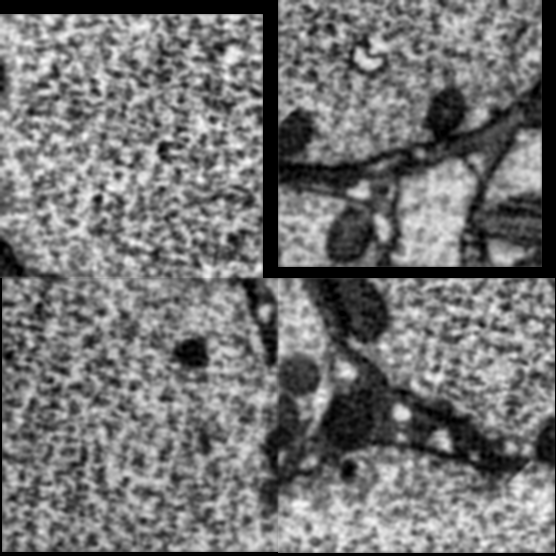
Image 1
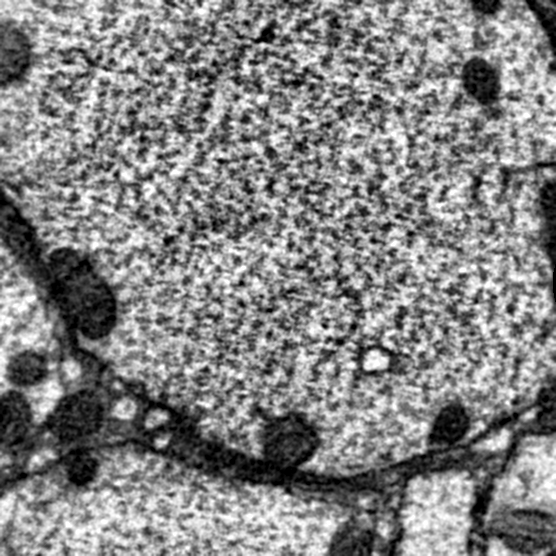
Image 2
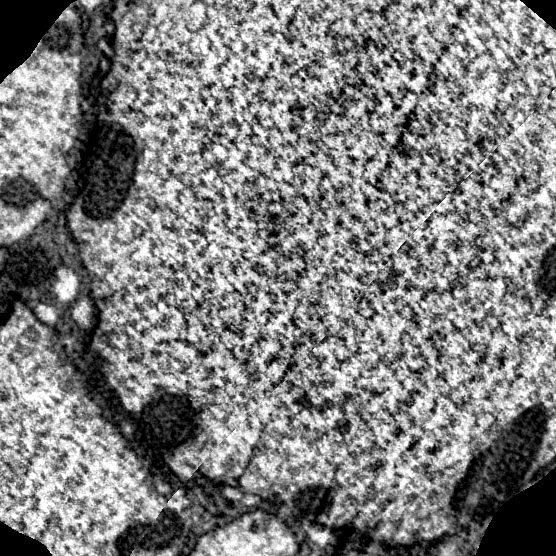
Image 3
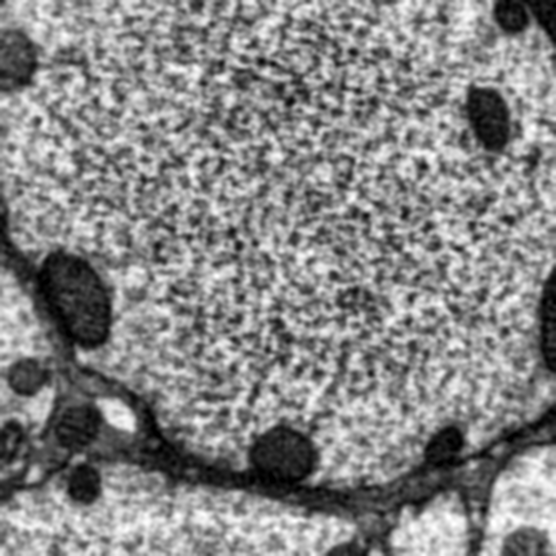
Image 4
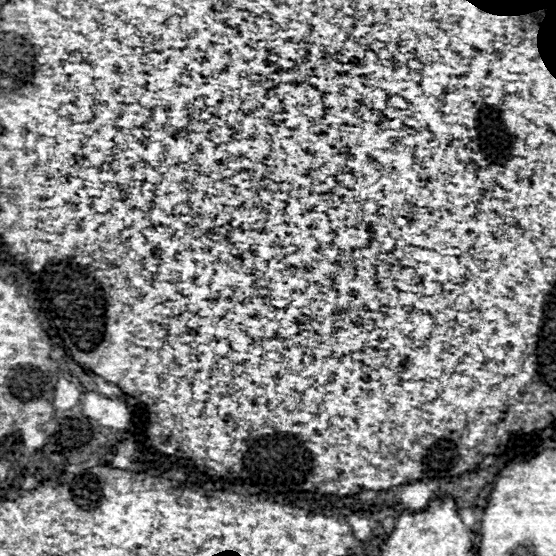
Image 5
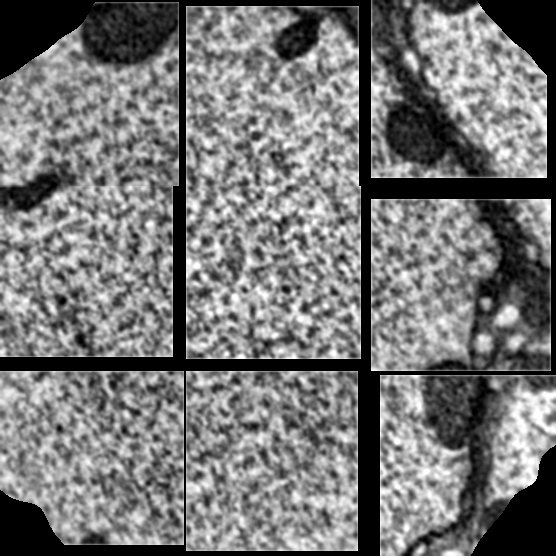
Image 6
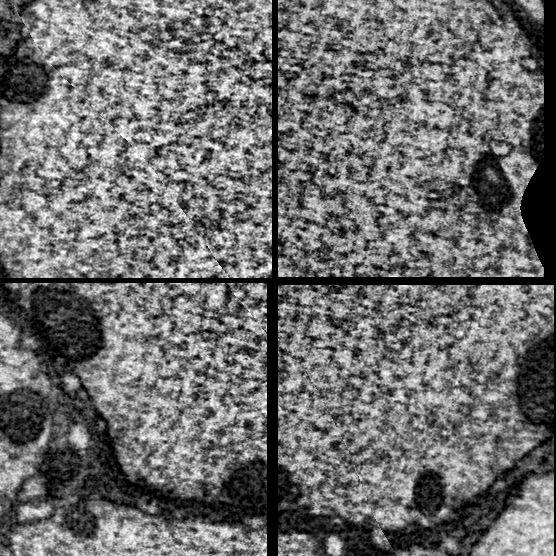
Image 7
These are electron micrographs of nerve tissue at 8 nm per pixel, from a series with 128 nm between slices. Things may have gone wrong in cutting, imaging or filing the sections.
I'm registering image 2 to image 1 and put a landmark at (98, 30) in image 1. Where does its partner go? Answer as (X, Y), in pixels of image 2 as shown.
(121, 5)

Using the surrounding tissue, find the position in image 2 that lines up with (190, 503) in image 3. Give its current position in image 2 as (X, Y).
(356, 517)

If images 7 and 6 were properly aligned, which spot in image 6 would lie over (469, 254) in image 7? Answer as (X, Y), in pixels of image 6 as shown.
(113, 151)

